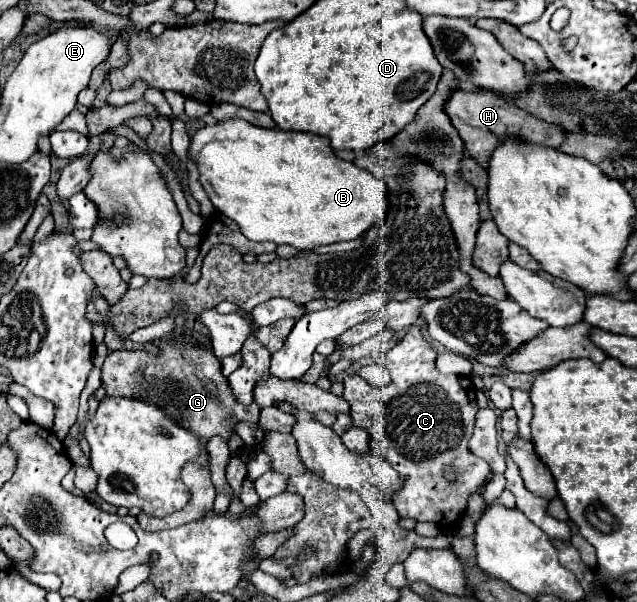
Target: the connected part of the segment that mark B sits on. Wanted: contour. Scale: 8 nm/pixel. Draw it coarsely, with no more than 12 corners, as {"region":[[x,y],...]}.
{"region":[[236,116],[188,152],[254,242],[354,240],[386,184],[326,136]]}

